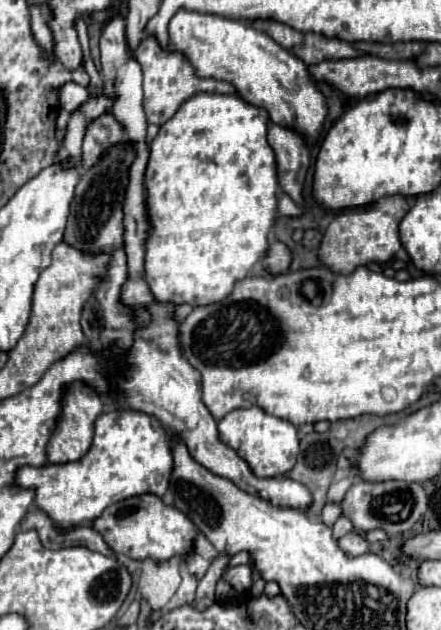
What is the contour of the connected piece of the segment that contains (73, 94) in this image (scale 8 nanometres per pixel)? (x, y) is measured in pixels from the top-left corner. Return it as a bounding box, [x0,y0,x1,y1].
[59,82,89,102]

